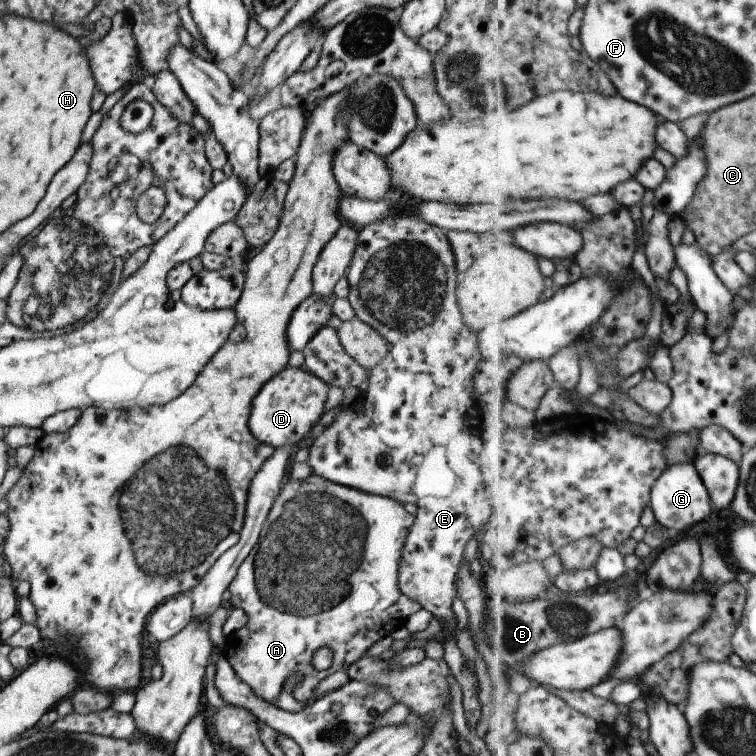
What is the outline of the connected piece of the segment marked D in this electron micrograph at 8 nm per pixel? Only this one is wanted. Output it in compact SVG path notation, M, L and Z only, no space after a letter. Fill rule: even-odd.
M287 366L266 382L254 396L250 418L248 418L248 428L252 436L274 448L288 445L296 449L305 433L326 412L324 408L329 387L329 383L324 383L322 379L310 372L306 373L301 368Z

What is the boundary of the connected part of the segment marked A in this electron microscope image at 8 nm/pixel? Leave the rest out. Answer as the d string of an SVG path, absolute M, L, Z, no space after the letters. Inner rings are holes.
M317 474L308 475L305 480L286 480L286 484L282 486L281 492L270 508L270 513L266 516L263 530L260 532L256 545L250 550L246 560L242 562L236 577L227 589L232 595L230 602L232 602L233 608L241 608L248 615L248 623L240 630L236 630L226 641L226 652L224 653L238 679L246 682L260 700L272 704L272 702L276 702L276 698L282 693L286 679L293 675L293 672L299 671L303 673L303 679L292 690L291 694L298 702L307 704L311 702L314 690L318 688L318 684L324 678L328 678L334 672L347 671L348 667L366 655L366 652L373 644L391 635L397 628L406 626L410 616L422 609L422 606L416 600L411 600L408 596L404 596L400 592L400 588L398 588L398 564L400 564L401 551L411 525L413 525L412 514L404 512L402 505L390 500L388 497L373 496L372 493L358 492L357 489L333 484L332 481L322 479ZM324 646L330 648L334 660L332 660L330 669L322 672L312 666L312 656L316 654L316 650L320 650Z

